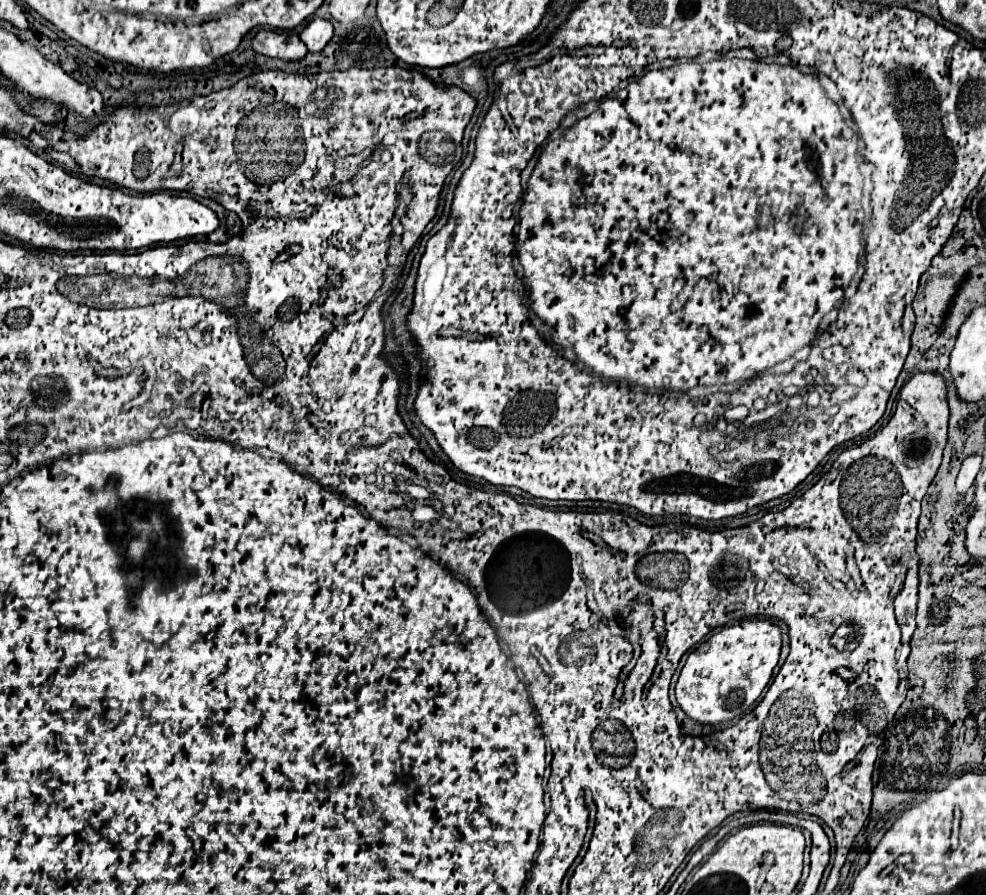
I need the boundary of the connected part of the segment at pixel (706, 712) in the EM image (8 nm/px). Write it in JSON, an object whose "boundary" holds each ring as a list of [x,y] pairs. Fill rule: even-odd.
{"boundary":[[[742,620],[724,626],[696,646],[676,682],[676,698],[688,718],[702,724],[732,720],[740,710],[750,710],[772,678],[782,648],[782,632],[768,620]]]}

